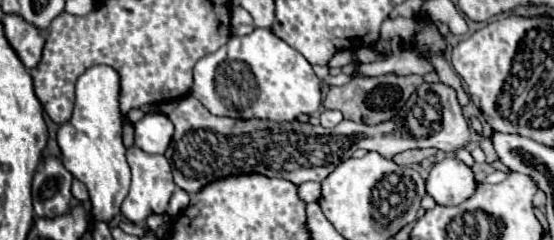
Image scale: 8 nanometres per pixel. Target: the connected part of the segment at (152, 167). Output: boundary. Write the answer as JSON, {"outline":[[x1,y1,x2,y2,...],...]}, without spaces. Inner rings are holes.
{"outline":[[130,147,126,153,126,159,132,169,132,183,130,183,128,197,122,203,122,215,132,223,144,223,146,217,152,213,156,213,156,215,166,213,168,201,170,201,172,193,176,191,176,183,172,181,172,169,170,169,170,163,166,161,166,157,148,155,148,153,140,151,138,147]]}

